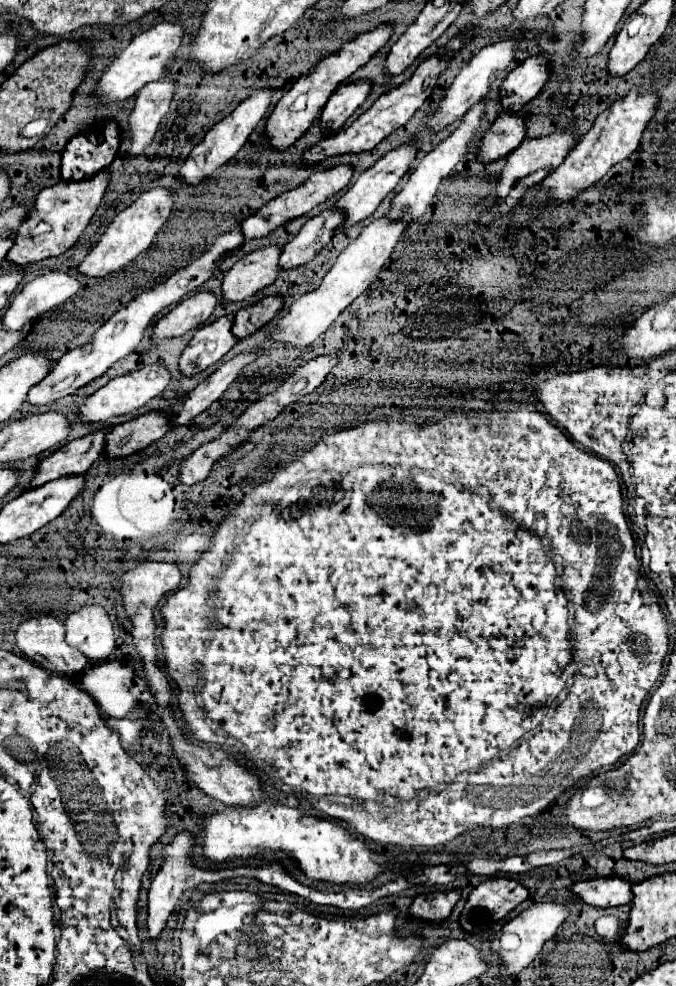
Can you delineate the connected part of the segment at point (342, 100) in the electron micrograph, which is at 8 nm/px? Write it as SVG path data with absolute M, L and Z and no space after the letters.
M357 80L351 84L341 84L325 104L321 112L321 130L323 132L337 132L345 120L367 100L371 94L373 84L371 80Z

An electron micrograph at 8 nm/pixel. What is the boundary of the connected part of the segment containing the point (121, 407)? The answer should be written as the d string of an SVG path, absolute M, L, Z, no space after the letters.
M147 364L135 372L129 372L125 376L113 378L111 382L107 382L103 388L99 388L93 396L89 396L89 400L85 402L85 406L81 408L81 416L85 422L105 422L111 416L119 416L119 414L127 414L143 404L147 404L151 398L159 396L165 386L169 384L171 374L165 366L161 364Z

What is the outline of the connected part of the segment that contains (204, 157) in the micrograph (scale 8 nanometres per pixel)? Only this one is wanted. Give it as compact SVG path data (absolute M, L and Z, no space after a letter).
M261 88L261 90L255 90L249 98L241 100L239 106L237 106L229 116L225 116L221 122L217 122L217 124L205 134L203 142L199 142L197 148L191 150L191 154L187 156L183 168L179 170L179 176L181 176L187 184L201 184L203 178L213 176L213 172L215 172L221 164L225 164L227 160L231 160L231 158L239 152L239 148L247 142L249 134L251 134L253 128L259 124L259 120L265 116L267 108L271 106L271 98L275 96L275 92L277 92L277 88Z

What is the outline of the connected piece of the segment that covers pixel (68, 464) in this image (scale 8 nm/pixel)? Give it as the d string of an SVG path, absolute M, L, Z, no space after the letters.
M101 428L79 440L73 440L73 442L67 442L65 446L61 446L57 452L53 452L45 460L41 460L37 476L31 480L29 486L35 488L45 482L57 480L61 476L87 472L91 468L91 464L105 450L105 434L107 432Z

